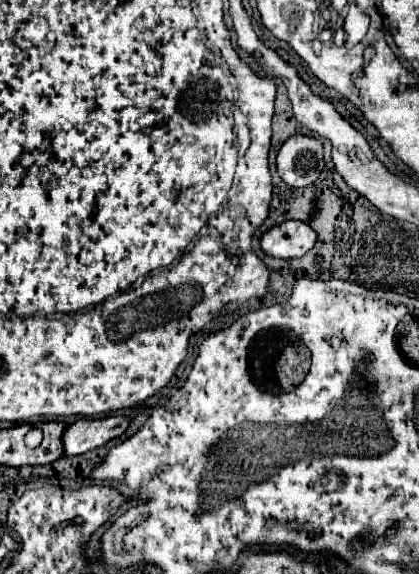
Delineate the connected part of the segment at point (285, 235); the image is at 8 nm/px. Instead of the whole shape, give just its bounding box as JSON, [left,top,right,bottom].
[261,220,317,258]

